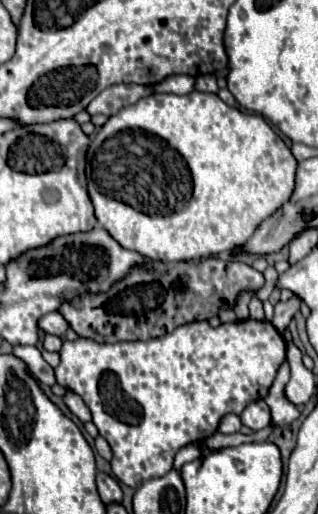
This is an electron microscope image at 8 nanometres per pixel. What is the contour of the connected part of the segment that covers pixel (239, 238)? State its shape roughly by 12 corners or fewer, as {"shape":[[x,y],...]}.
{"shape":[[216,93],[92,139],[98,223],[164,263],[232,251],[298,161]]}

